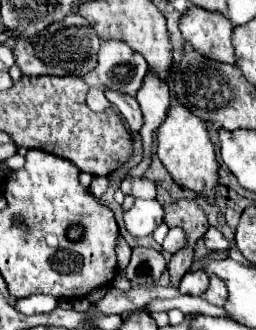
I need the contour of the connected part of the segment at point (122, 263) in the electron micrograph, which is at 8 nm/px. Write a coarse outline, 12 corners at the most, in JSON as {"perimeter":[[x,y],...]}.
{"perimeter":[[118,240],[118,268],[126,270],[130,262],[130,246]]}

